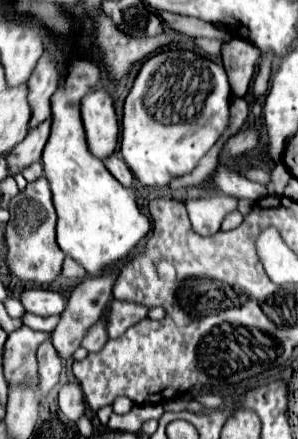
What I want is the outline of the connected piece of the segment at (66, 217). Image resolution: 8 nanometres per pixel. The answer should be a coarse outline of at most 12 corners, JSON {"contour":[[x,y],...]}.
{"contour":[[69,62],[41,158],[57,244],[89,276],[151,230],[135,192],[89,151],[79,102],[99,82]]}

